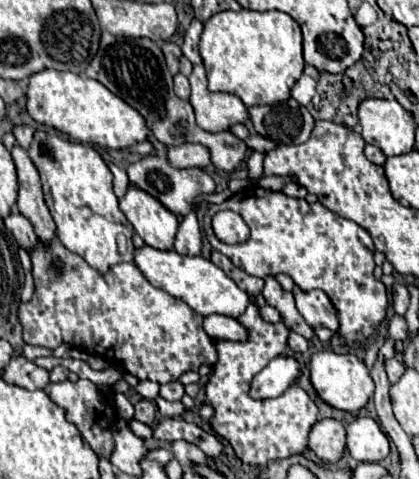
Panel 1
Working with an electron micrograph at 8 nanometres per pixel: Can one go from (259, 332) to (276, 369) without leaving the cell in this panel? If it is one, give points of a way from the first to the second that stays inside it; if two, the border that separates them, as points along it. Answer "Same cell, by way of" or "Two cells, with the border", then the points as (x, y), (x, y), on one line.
Two cells, with the border (282, 356), (274, 357), (252, 379), (249, 388), (250, 397), (255, 400), (280, 397), (290, 385), (294, 384)

